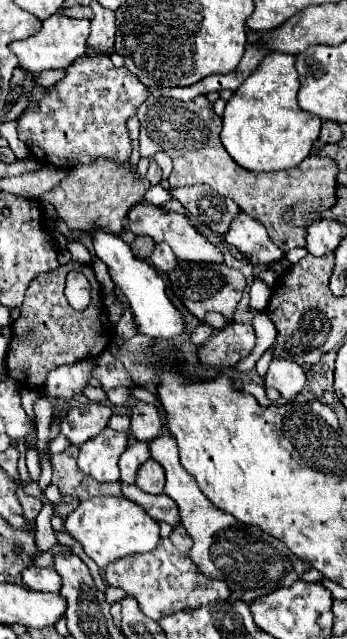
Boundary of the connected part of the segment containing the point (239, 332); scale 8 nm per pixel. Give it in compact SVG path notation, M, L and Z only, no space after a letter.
M226 324L204 346L198 348L198 362L204 366L216 366L220 370L234 368L254 348L254 328L246 324Z

